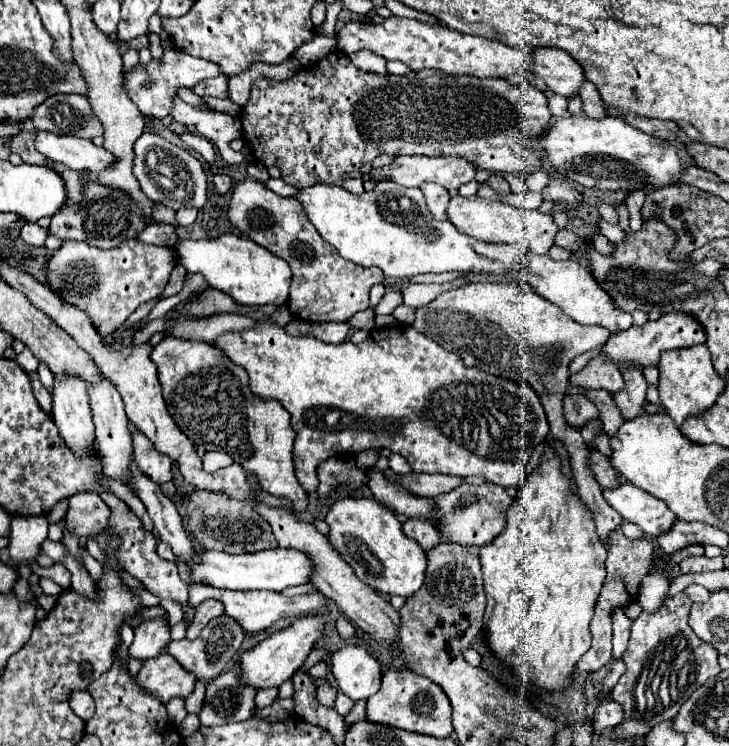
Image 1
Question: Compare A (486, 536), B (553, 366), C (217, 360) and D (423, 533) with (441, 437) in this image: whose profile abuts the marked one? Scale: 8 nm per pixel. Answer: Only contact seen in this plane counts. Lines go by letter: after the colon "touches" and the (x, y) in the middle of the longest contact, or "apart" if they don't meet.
A: touches (498, 485)
B: touches (486, 372)
C: touches (268, 399)
D: apart

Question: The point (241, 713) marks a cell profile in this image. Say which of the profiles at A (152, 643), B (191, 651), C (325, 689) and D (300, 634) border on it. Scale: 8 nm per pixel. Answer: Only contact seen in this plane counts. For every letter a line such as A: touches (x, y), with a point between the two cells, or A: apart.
A: apart
B: touches (215, 677)
C: apart
D: touches (241, 682)

